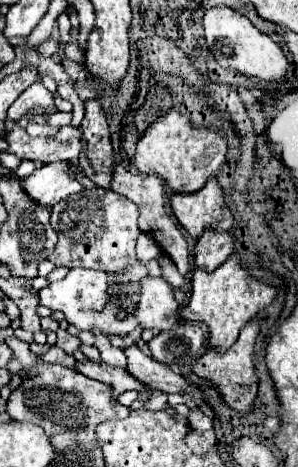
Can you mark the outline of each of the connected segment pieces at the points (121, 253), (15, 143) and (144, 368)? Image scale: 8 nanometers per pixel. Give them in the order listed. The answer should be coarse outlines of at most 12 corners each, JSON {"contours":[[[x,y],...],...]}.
{"contours":[[[81,177],[51,209],[49,261],[125,273],[139,207]],[[21,125],[7,133],[7,151],[51,163],[77,159],[83,129],[63,125],[53,137],[31,137]],[[125,349],[127,371],[151,389],[185,395],[195,385],[167,365]]]}

